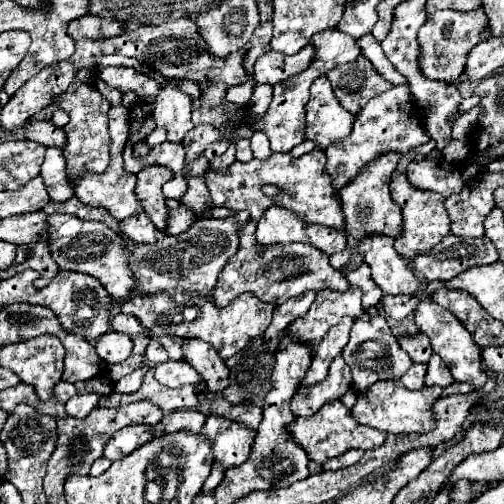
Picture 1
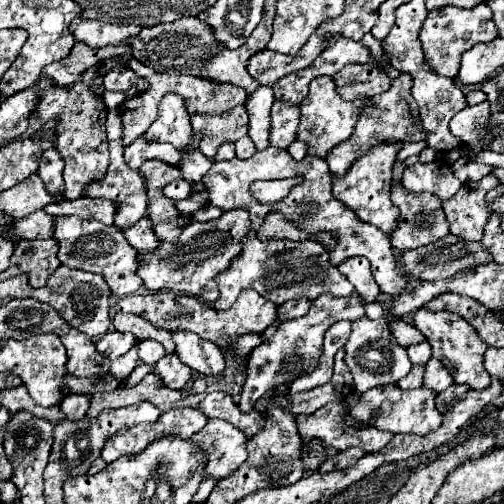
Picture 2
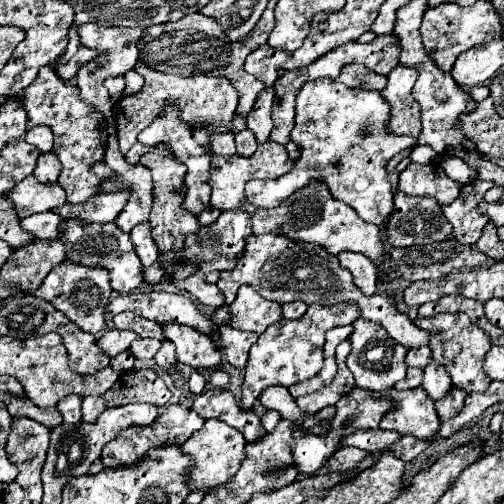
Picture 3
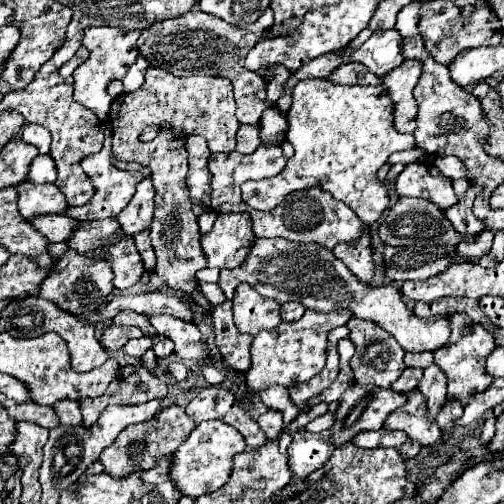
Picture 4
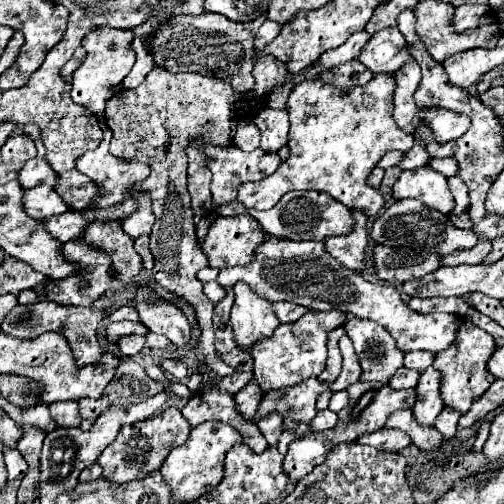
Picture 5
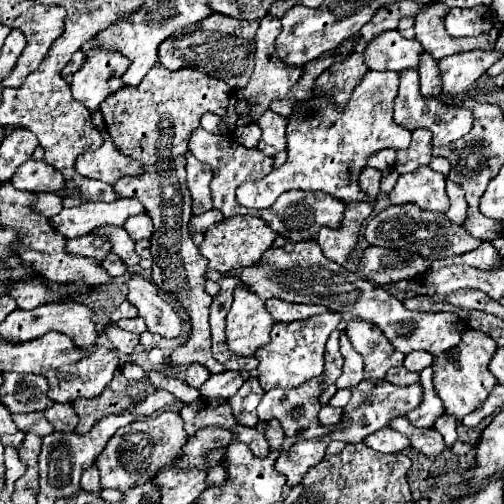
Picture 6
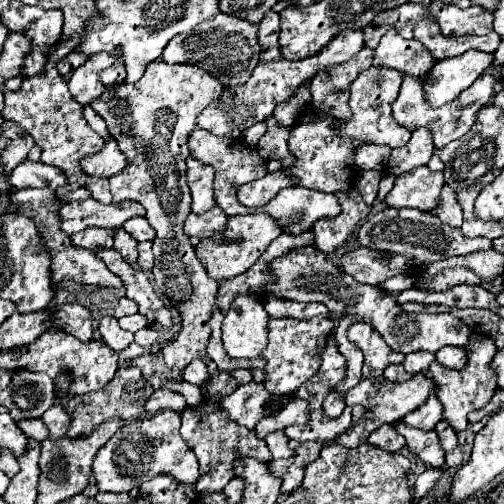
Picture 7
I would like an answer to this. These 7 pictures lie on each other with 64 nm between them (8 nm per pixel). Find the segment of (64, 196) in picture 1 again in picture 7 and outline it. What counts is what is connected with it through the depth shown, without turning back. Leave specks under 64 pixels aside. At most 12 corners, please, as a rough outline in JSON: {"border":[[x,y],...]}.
{"border":[[22,162],[8,176],[12,188],[66,186],[60,168]]}

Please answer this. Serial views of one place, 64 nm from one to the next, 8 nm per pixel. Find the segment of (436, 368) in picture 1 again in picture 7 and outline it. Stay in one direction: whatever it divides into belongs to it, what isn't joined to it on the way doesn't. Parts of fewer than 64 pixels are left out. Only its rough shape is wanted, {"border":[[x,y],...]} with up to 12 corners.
{"border":[[430,394],[404,422],[420,430],[434,430],[442,420],[442,406],[436,394]]}

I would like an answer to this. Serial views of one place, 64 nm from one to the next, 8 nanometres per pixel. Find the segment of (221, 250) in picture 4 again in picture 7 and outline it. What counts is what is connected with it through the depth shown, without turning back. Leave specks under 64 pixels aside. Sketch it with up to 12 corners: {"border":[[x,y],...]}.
{"border":[[264,214],[232,216],[196,254],[208,276],[246,272],[282,234]]}

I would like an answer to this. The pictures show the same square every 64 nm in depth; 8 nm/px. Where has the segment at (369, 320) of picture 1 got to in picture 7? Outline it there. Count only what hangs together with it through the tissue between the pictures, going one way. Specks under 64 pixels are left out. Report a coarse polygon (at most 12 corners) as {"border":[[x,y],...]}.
{"border":[[366,322],[348,328],[348,340],[364,352],[364,378],[382,376],[390,364],[402,364]]}

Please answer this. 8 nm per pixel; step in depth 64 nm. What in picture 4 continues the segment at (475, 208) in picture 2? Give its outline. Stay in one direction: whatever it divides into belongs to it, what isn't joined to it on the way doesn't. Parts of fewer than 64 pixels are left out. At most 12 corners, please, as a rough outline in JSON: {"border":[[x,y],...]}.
{"border":[[472,184],[466,196],[444,210],[460,234],[478,236],[482,220],[472,214],[474,200],[482,186]]}

